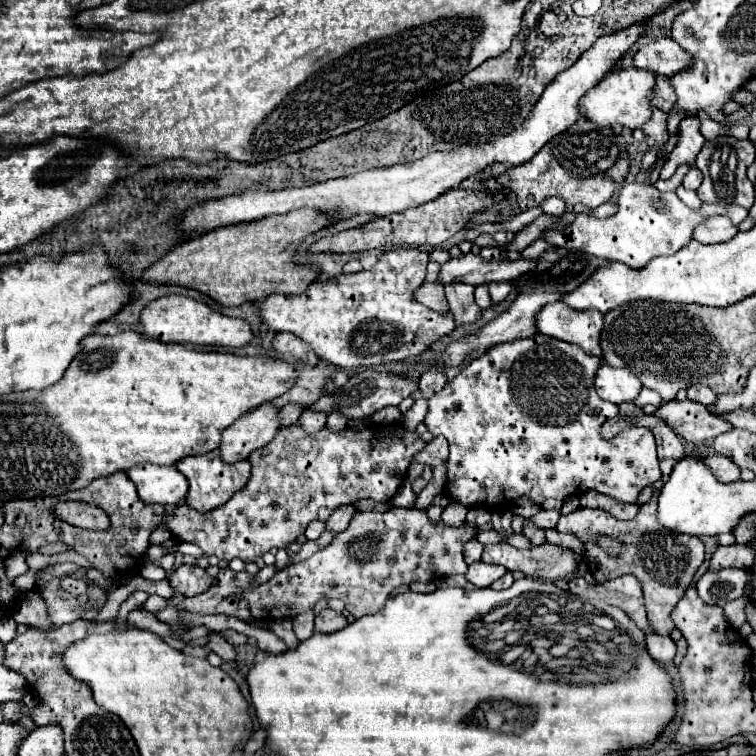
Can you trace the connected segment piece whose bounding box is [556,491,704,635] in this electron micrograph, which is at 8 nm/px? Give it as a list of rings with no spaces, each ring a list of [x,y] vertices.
[[[654,491],[650,501],[640,505],[638,515],[628,521],[620,521],[602,509],[578,509],[570,515],[562,515],[556,529],[564,533],[574,533],[576,537],[594,537],[600,533],[616,535],[620,541],[624,541],[626,551],[618,557],[610,557],[592,541],[586,541],[584,547],[586,547],[586,557],[588,557],[588,569],[594,575],[596,583],[612,581],[618,575],[634,575],[642,585],[648,619],[654,631],[658,635],[670,635],[674,629],[674,623],[670,621],[670,611],[682,599],[682,595],[686,593],[686,589],[690,587],[694,579],[694,573],[704,563],[704,543],[698,537],[666,531],[666,527],[662,527],[656,521],[658,495],[660,491]]]

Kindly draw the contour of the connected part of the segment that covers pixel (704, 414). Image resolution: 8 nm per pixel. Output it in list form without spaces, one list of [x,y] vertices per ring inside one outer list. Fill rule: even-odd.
[[[690,399],[668,401],[660,405],[654,411],[654,415],[662,419],[676,435],[680,435],[692,445],[702,445],[732,429],[728,421],[724,421],[722,417],[710,415],[710,411],[704,405],[692,403]]]

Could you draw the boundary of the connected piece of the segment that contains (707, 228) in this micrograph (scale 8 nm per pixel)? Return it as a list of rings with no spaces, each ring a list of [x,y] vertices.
[[[710,217],[700,223],[698,229],[694,229],[694,239],[700,243],[724,243],[732,239],[738,233],[738,229],[730,223],[728,217]]]

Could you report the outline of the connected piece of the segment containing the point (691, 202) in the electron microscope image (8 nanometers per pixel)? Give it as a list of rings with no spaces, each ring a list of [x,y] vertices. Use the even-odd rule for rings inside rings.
[[[678,187],[676,195],[684,201],[684,205],[689,206],[690,208],[698,210],[702,205],[702,201],[699,199],[698,195],[696,195],[696,191],[688,191],[688,189],[684,189],[684,187]]]

